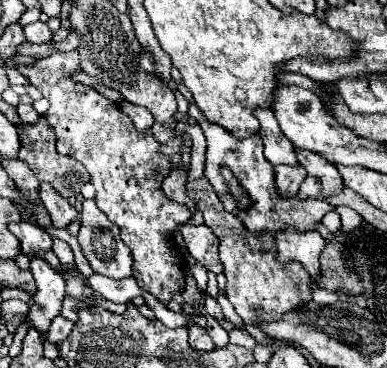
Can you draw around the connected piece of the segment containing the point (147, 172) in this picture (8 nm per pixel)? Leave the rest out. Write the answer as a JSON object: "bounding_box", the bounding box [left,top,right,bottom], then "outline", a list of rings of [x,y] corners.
{"bounding_box":[16,51,192,305],"outline":[[[58,51],[46,59],[36,61],[32,67],[20,65],[16,67],[22,75],[28,77],[28,81],[42,93],[44,99],[48,99],[50,107],[42,113],[42,117],[48,121],[50,129],[56,133],[56,151],[62,155],[70,155],[78,159],[90,173],[90,183],[96,189],[96,205],[100,211],[114,221],[114,225],[120,229],[120,237],[126,243],[126,247],[132,253],[134,259],[134,279],[140,285],[140,289],[152,293],[160,303],[168,305],[168,301],[176,295],[182,293],[186,287],[185,260],[179,249],[174,245],[174,229],[184,225],[192,213],[188,211],[186,205],[170,201],[164,191],[162,191],[162,181],[170,173],[170,157],[160,157],[160,145],[152,139],[152,133],[138,131],[136,125],[126,117],[116,103],[110,99],[102,97],[98,91],[74,83],[70,75],[74,71],[80,71],[78,67],[78,51]]]}

